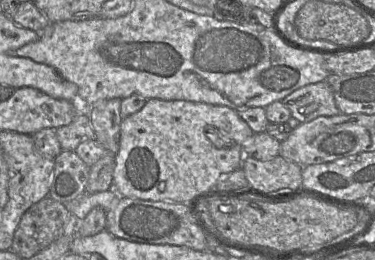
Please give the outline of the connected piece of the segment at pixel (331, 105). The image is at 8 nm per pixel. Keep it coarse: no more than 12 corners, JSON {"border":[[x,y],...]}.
{"border":[[328,81],[305,85],[281,102],[301,123],[340,114]]}

